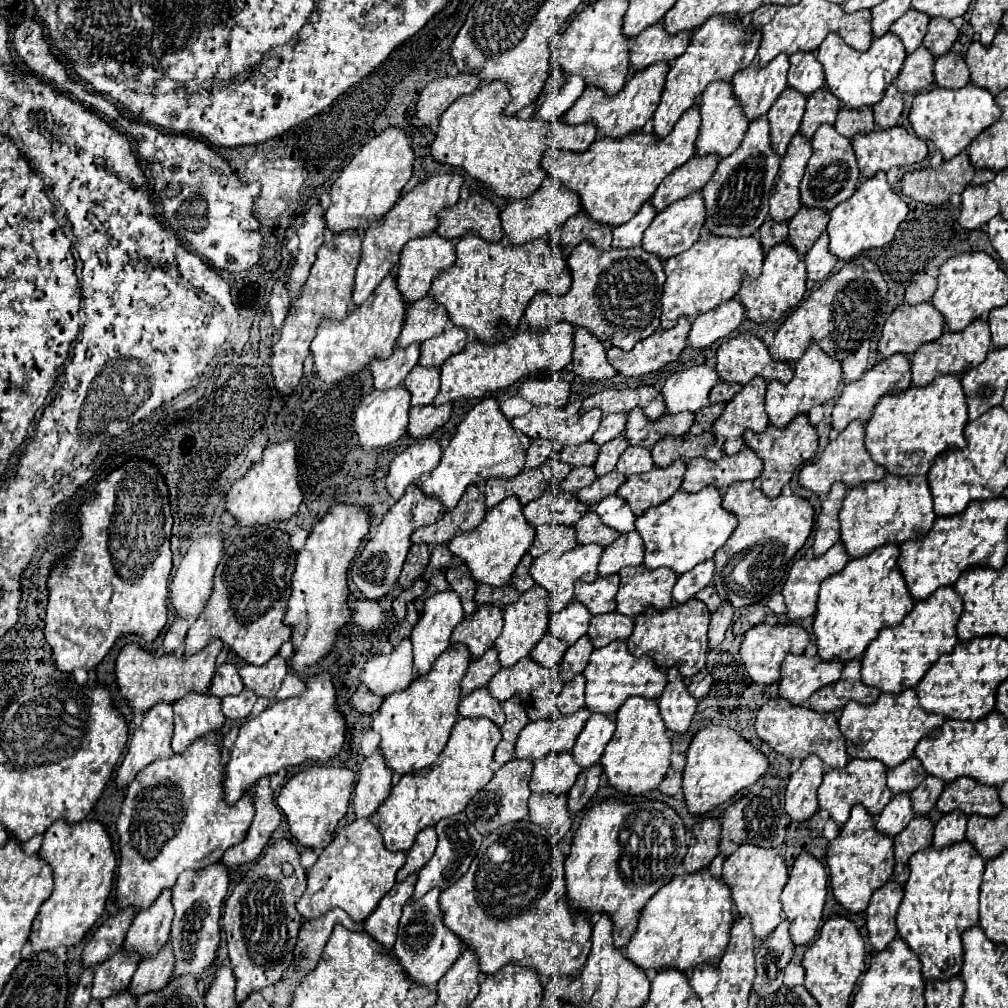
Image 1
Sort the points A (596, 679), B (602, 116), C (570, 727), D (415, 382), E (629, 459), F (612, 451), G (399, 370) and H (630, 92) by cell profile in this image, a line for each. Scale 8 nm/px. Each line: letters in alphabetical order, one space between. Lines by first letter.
A
B H
C
D
E
F
G

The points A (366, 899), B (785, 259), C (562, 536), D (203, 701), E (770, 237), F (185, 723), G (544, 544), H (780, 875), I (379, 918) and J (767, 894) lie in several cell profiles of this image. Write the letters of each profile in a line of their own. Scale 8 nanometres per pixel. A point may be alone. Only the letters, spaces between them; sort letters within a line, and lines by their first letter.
A
B
C G
D F
E
H J
I

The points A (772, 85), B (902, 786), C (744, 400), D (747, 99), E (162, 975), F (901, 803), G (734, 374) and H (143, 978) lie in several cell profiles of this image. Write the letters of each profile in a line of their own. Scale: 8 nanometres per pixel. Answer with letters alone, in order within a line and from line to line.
A D
B
C
E H
F
G

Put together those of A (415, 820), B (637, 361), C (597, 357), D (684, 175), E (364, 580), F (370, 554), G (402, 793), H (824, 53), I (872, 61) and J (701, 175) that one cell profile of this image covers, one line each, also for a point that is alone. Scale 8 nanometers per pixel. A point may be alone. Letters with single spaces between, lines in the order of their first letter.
A G
B
C
D J
E F
H I

